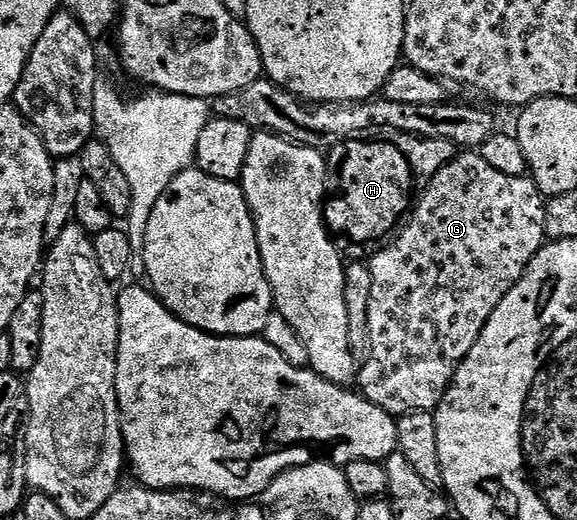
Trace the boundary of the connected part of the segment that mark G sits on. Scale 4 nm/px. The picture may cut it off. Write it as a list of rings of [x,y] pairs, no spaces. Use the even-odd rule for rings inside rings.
[[[473,150],[457,155],[450,164],[443,166],[435,178],[424,185],[419,199],[416,201],[412,216],[405,220],[405,229],[390,242],[387,247],[368,257],[367,263],[371,270],[371,302],[367,302],[367,334],[369,339],[369,357],[363,360],[359,368],[360,395],[371,401],[374,409],[386,412],[390,418],[406,416],[412,412],[433,412],[445,396],[445,391],[453,383],[459,366],[471,354],[471,346],[479,342],[479,334],[483,334],[483,326],[495,314],[499,302],[507,298],[507,294],[523,278],[526,266],[535,258],[535,254],[546,243],[545,235],[545,206],[547,200],[537,189],[537,184],[528,175],[508,176],[499,174],[483,158]]]

